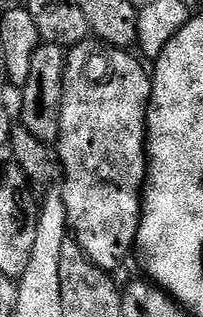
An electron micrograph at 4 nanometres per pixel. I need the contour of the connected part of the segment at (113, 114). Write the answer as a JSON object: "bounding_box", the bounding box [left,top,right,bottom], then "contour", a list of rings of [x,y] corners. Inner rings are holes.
{"bounding_box":[55,39,153,271],"contour":[[[86,39],[81,44],[72,46],[65,59],[65,82],[63,83],[63,99],[61,100],[61,136],[55,142],[55,153],[59,158],[60,168],[61,165],[65,168],[65,186],[60,186],[59,192],[67,207],[67,219],[69,220],[72,240],[79,243],[79,247],[88,255],[93,264],[106,271],[114,271],[113,269],[119,268],[124,263],[125,256],[129,252],[131,254],[134,252],[137,244],[137,232],[141,226],[143,190],[147,184],[147,130],[145,121],[149,118],[149,100],[153,94],[153,83],[150,70],[144,69],[132,57],[133,55],[132,52],[107,45],[104,41]]]}

